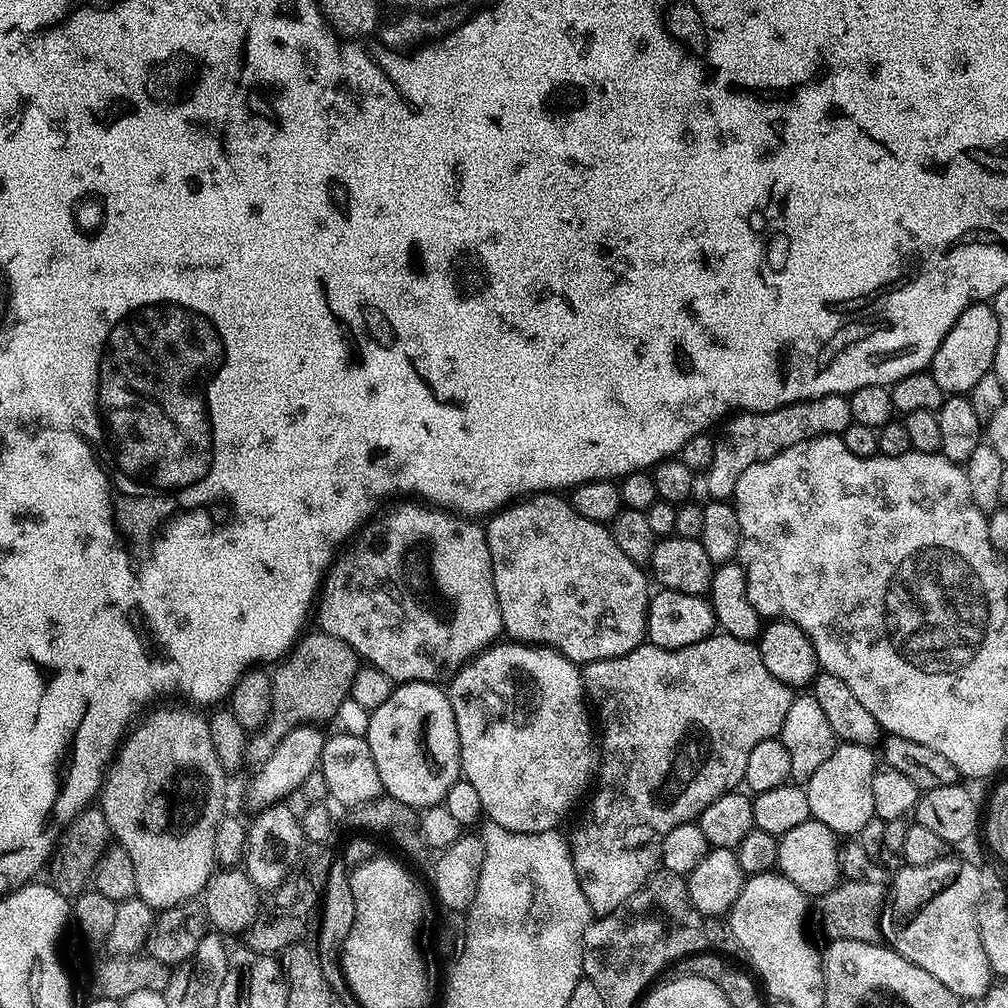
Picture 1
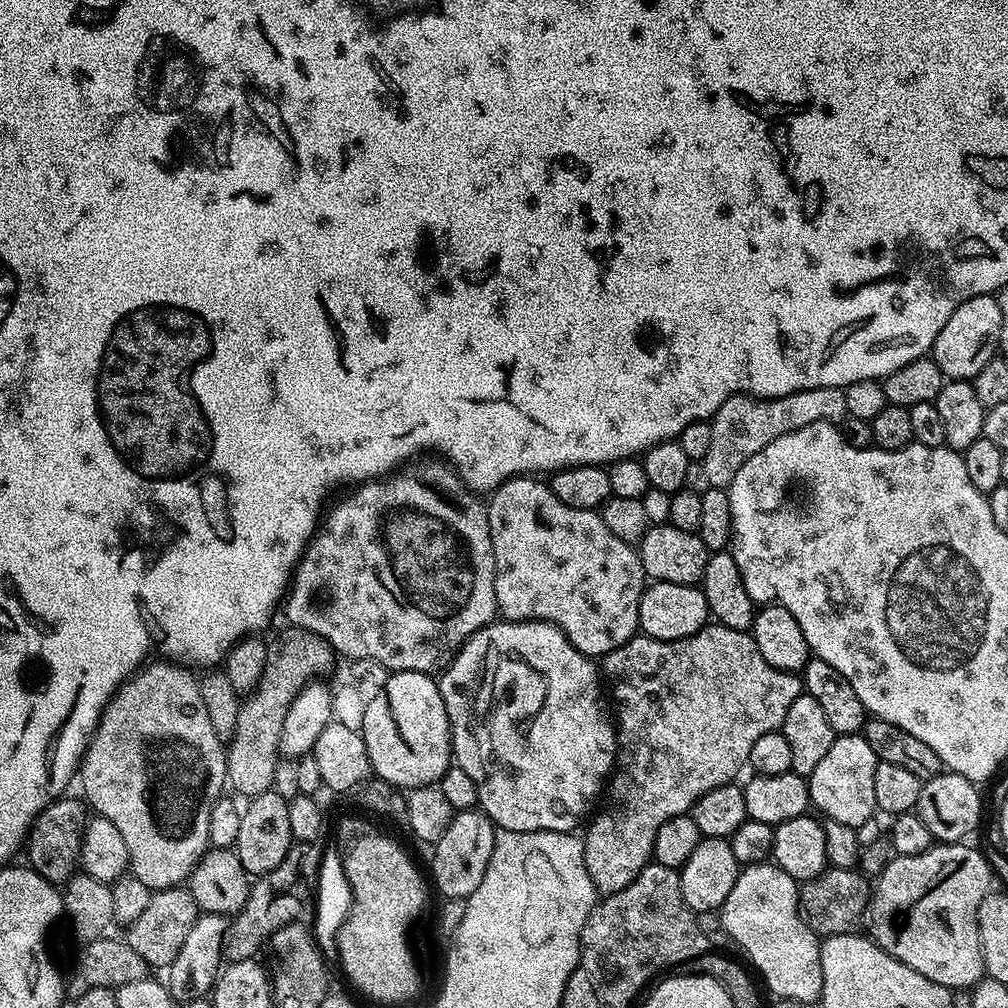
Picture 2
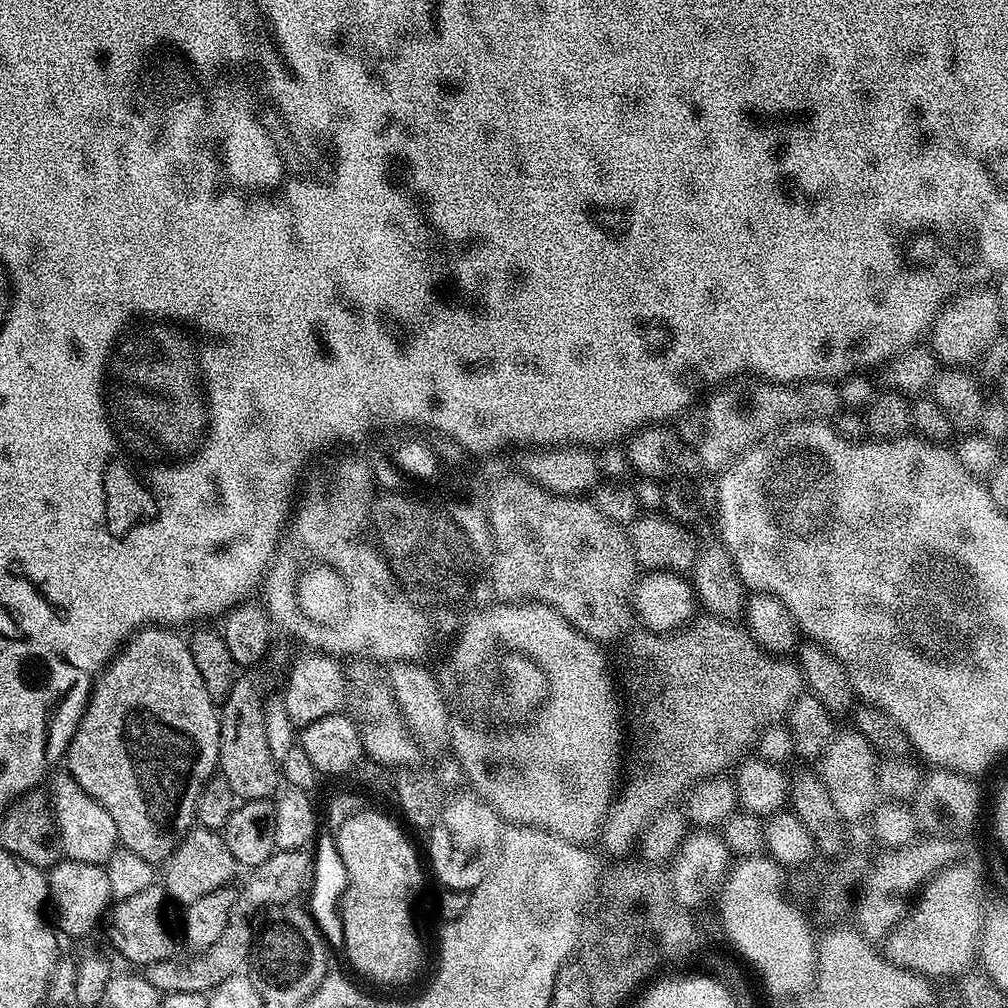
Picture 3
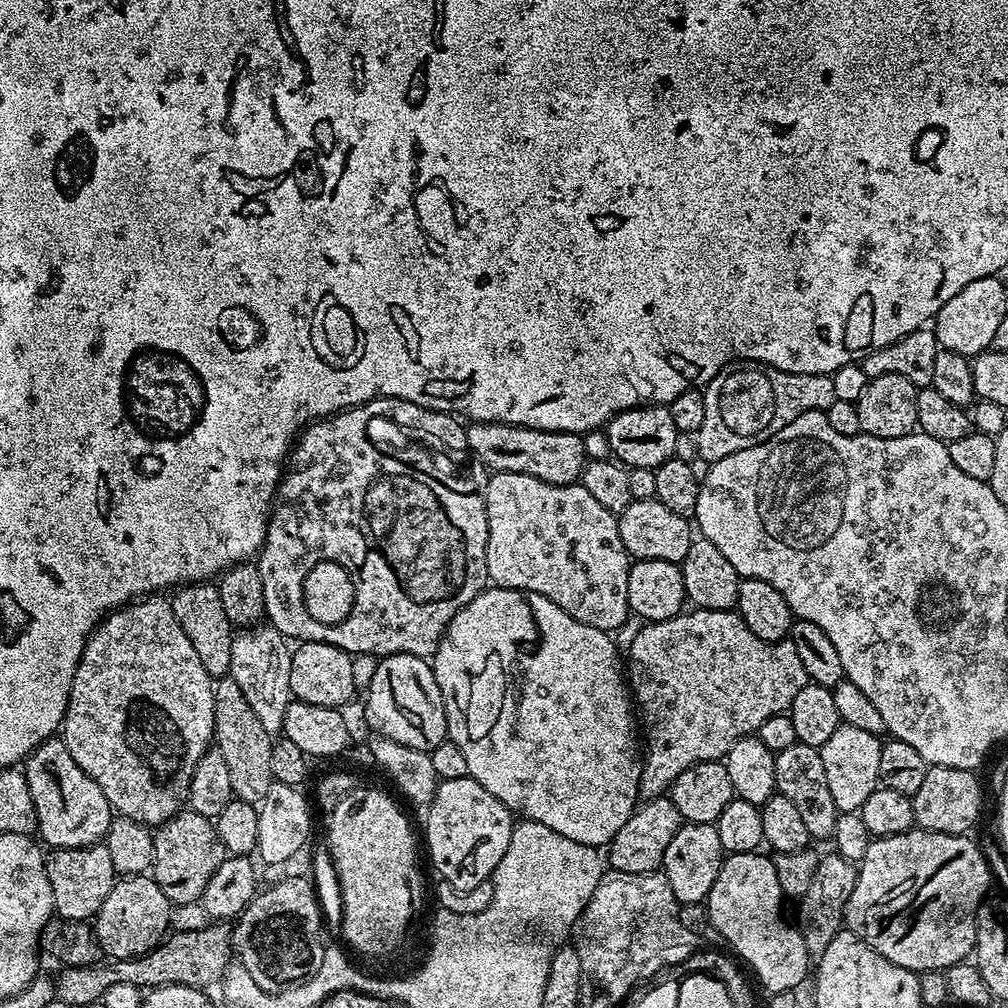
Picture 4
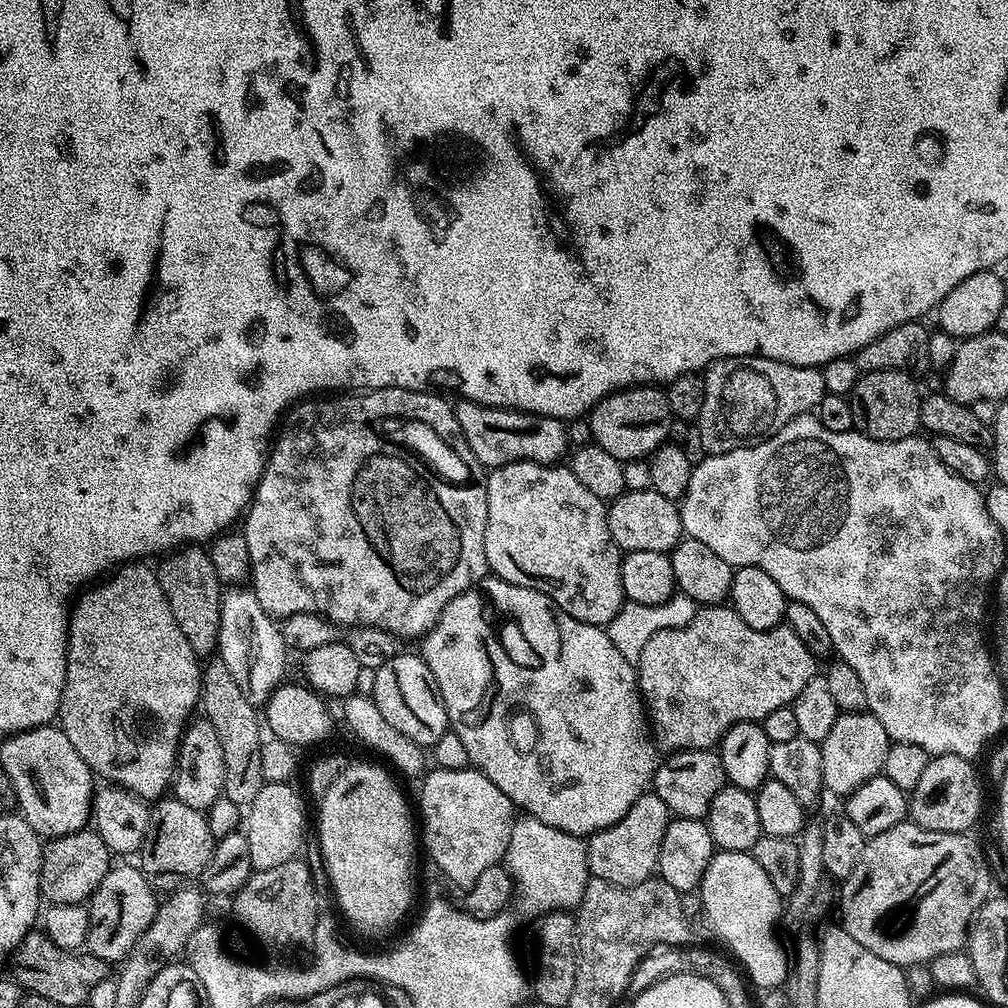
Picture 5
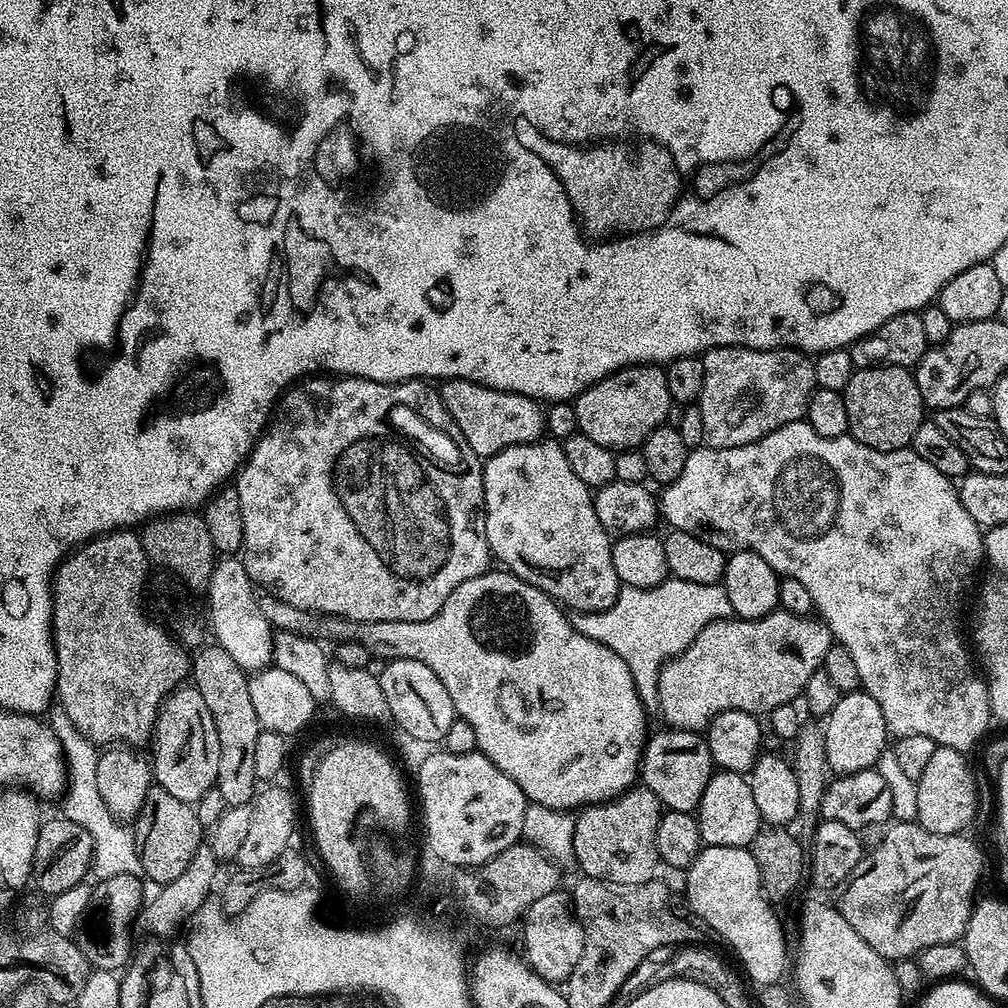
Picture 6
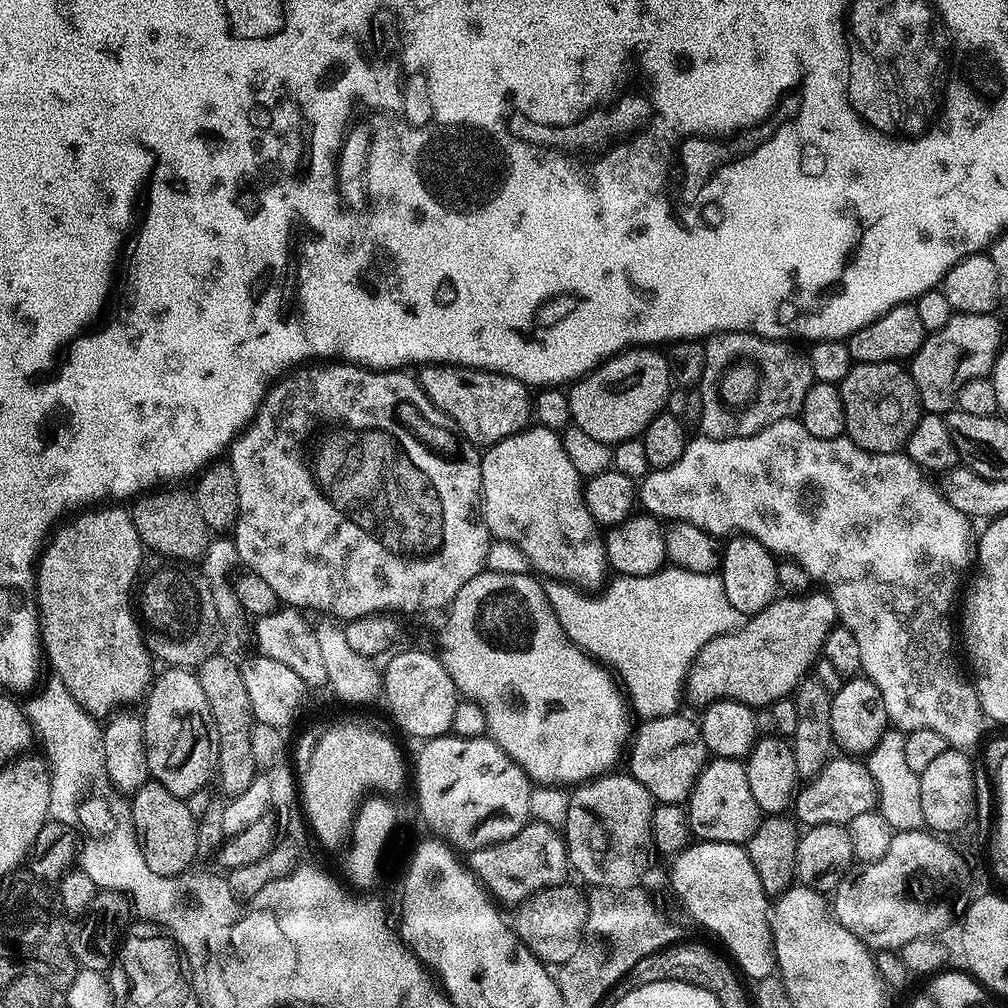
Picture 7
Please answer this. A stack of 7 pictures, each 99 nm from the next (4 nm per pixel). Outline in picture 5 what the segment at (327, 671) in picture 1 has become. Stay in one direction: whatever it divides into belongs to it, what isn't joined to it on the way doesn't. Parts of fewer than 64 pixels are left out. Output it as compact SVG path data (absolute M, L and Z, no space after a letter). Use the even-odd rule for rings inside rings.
M219 658L209 659L202 668L200 681L200 704L203 719L218 730L218 742L222 742L222 758L224 759L224 794L230 802L241 806L252 803L253 798L264 783L262 778L262 754L260 746L262 720L258 708L246 700L242 689L234 682L229 667Z

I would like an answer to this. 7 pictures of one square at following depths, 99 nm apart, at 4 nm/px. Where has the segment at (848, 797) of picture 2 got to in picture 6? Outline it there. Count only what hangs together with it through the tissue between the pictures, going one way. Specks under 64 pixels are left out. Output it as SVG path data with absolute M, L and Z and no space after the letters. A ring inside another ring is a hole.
M863 690L843 693L838 706L834 706L822 727L826 738L826 762L830 762L836 776L849 776L858 770L876 768L890 744L886 718L882 718L882 706L878 706L878 702L874 702L874 698Z

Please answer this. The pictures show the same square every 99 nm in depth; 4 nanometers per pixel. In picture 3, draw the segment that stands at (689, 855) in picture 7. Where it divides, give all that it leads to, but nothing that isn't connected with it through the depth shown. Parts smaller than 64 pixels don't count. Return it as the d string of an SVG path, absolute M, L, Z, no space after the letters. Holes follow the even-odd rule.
M771 858L741 859L721 884L719 900L725 934L760 971L770 991L777 992L775 995L780 998L800 998L805 995L803 992L813 991L818 940L812 937L810 920L808 925L807 918L786 895L786 876L781 865Z

